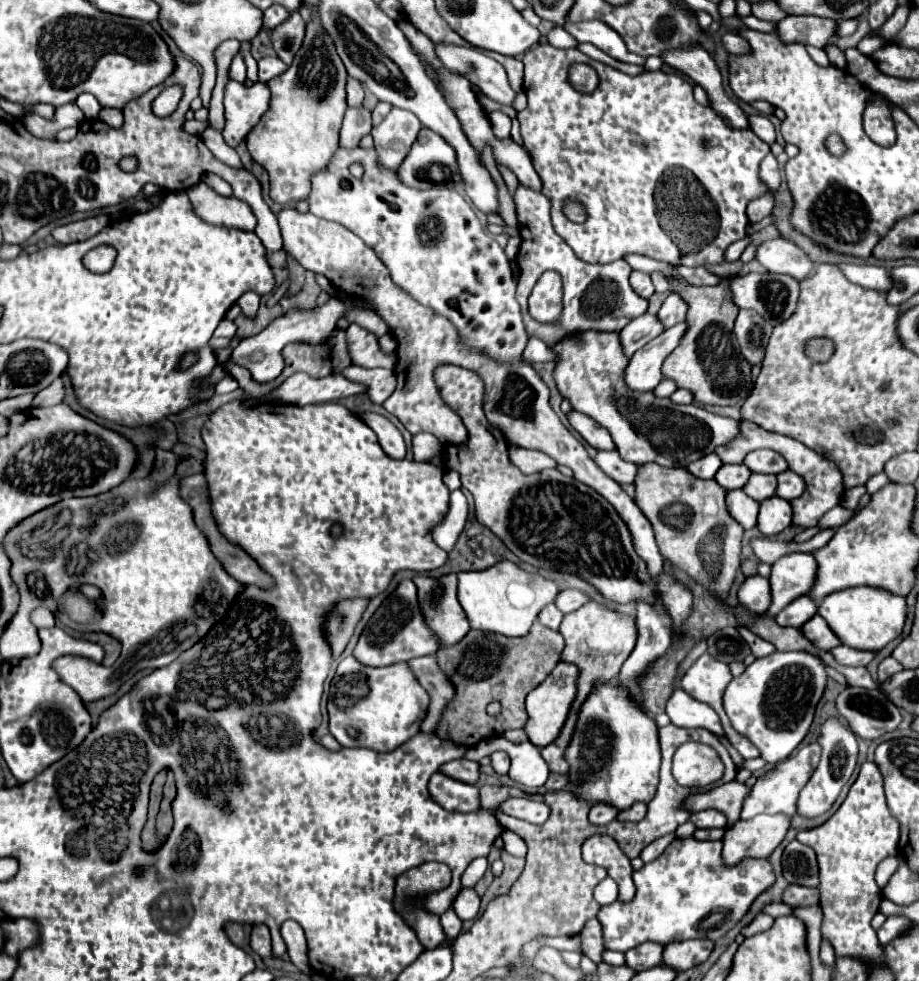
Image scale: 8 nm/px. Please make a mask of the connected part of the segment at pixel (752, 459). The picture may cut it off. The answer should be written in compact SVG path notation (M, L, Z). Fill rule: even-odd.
M753 450L745 456L743 462L751 472L761 472L761 474L777 474L787 470L785 458L773 450Z

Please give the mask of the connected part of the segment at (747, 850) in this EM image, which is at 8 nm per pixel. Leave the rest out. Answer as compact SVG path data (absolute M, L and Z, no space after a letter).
M761 814L753 820L739 820L733 830L723 836L723 862L737 866L745 858L767 858L789 830L787 816Z

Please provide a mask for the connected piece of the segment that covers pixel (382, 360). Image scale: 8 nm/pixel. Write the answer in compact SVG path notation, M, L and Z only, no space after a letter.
M349 324L347 346L353 364L363 368L393 368L395 356L385 356L377 344L377 336L357 324Z

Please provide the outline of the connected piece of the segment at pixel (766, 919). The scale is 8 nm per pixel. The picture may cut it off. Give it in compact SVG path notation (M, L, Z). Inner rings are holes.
M757 914L757 916L753 918L753 922L741 930L741 934L747 938L747 936L753 936L753 934L765 932L771 924L773 924L773 918L771 918L771 916L767 916L767 914Z

